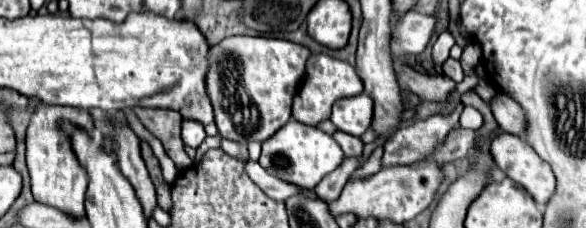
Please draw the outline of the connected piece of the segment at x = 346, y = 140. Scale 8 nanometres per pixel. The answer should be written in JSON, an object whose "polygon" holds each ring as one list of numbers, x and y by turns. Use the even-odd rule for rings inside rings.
{"polygon":[[336,131,336,133,334,133,334,139,336,139,336,143,342,147,342,151,346,153,346,157,360,157,360,155,362,155,364,143,362,143,360,137,354,137,354,135]]}

